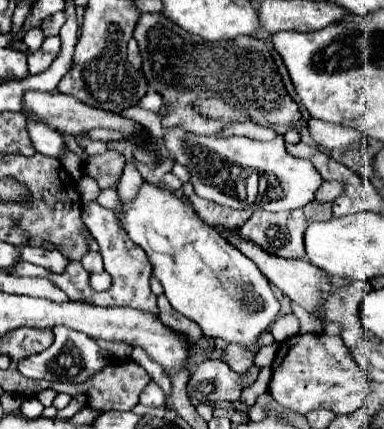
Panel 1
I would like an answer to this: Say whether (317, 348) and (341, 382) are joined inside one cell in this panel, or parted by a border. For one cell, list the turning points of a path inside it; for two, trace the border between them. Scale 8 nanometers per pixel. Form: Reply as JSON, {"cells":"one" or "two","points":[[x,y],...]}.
{"cells":"one","points":[[323,370]]}

